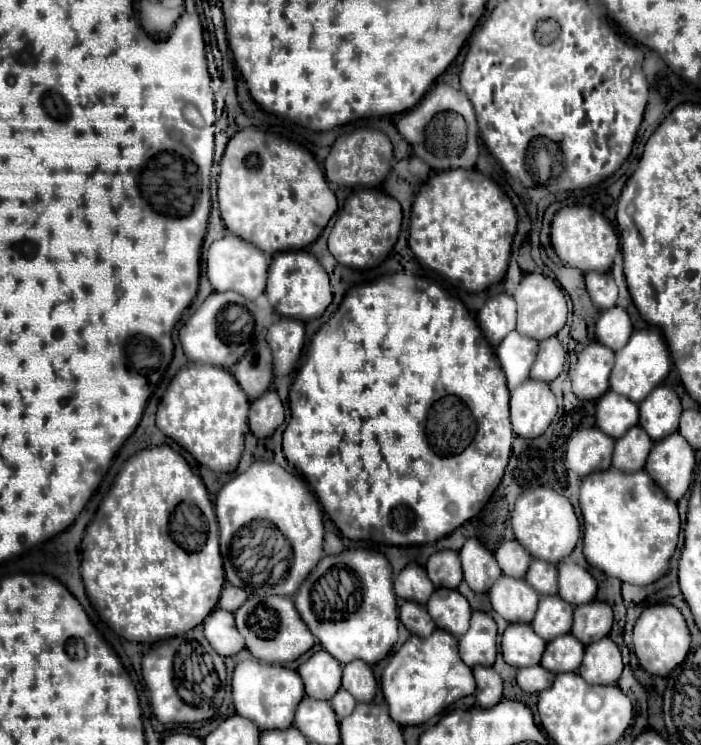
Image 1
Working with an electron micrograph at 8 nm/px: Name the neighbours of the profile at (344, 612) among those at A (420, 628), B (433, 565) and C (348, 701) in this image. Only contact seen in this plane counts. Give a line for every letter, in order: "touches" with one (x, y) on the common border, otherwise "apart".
A: touches (398, 612)
B: apart
C: apart

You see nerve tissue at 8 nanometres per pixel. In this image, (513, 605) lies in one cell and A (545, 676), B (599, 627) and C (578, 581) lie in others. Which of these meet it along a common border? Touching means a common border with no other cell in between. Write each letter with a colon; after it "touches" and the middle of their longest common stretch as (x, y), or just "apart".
A: apart
B: apart
C: apart

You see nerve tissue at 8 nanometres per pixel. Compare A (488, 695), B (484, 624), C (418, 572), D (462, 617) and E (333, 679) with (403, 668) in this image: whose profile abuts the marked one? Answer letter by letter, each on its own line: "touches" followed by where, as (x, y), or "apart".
A: touches (474, 680)
B: touches (461, 658)
C: apart
D: touches (448, 632)
E: apart

